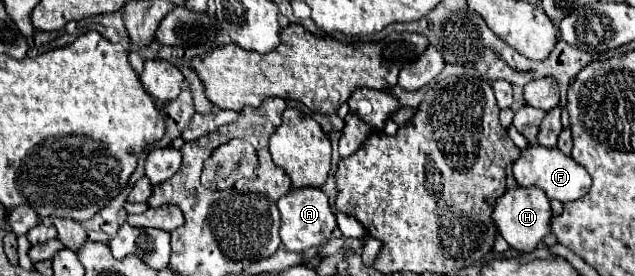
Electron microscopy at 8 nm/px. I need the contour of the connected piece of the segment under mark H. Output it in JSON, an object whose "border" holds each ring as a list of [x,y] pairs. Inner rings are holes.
{"border":[[[514,187],[508,189],[494,207],[494,221],[498,225],[500,235],[508,241],[510,247],[518,249],[520,253],[534,251],[536,247],[542,245],[542,239],[550,233],[550,223],[552,223],[552,209],[550,209],[550,199],[546,193],[538,187]]]}

